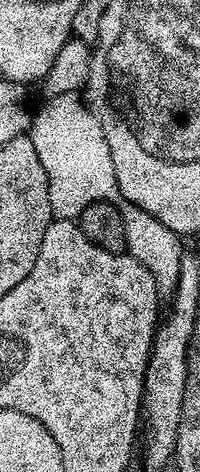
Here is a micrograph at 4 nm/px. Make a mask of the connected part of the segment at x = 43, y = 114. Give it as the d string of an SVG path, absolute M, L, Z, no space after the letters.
M81 96L50 97L42 110L32 117L32 128L28 136L34 140L40 163L48 179L50 205L58 219L74 219L93 201L112 203L122 213L126 252L135 257L150 272L152 279L162 291L173 291L178 287L180 263L184 250L179 234L173 233L160 219L148 215L131 201L126 201L116 183L112 167L112 155L104 139L104 131L98 114L93 113Z

